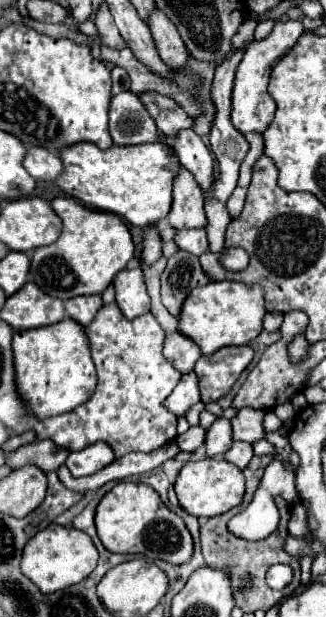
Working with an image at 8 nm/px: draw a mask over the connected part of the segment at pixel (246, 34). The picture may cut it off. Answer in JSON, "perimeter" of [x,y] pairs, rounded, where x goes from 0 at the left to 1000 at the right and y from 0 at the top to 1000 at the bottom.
{"perimeter":[[[752,32],[752,36],[733,42],[727,55],[709,62],[709,71],[715,71],[721,78],[739,78],[739,75],[752,75],[758,68],[770,68],[770,65],[776,65],[776,49],[782,49],[782,42],[788,42],[788,36]]]}

